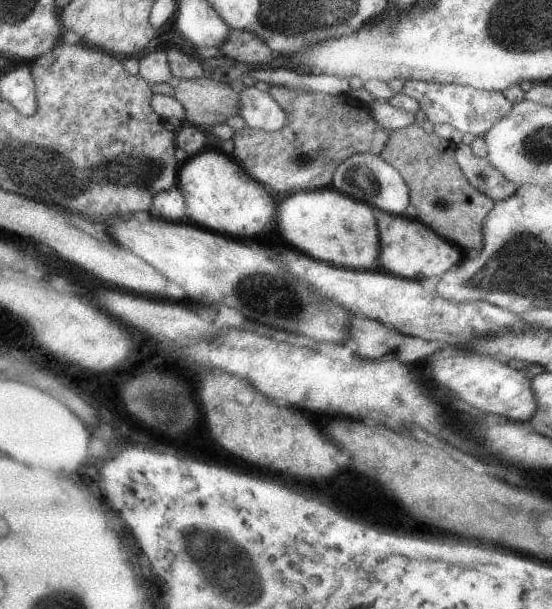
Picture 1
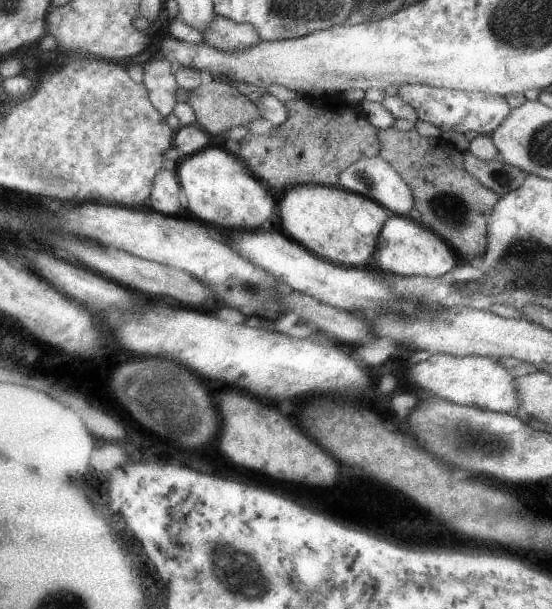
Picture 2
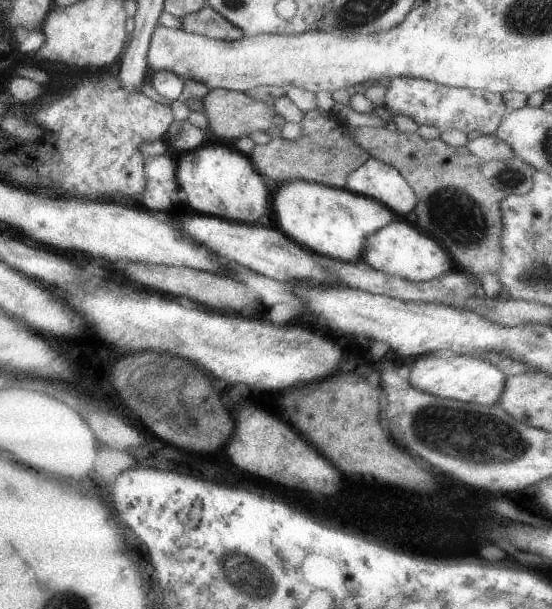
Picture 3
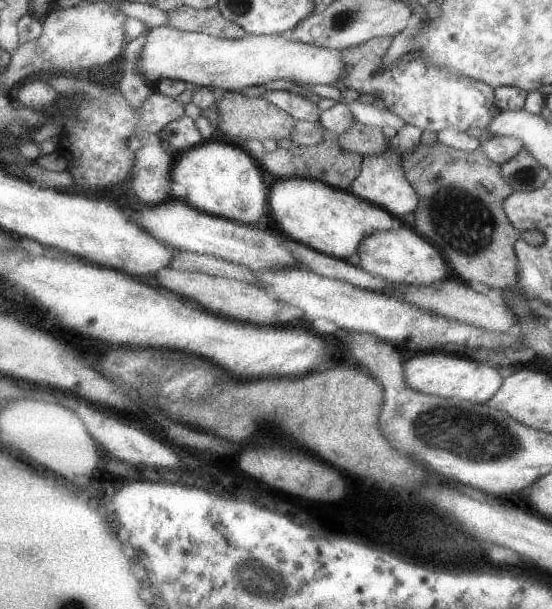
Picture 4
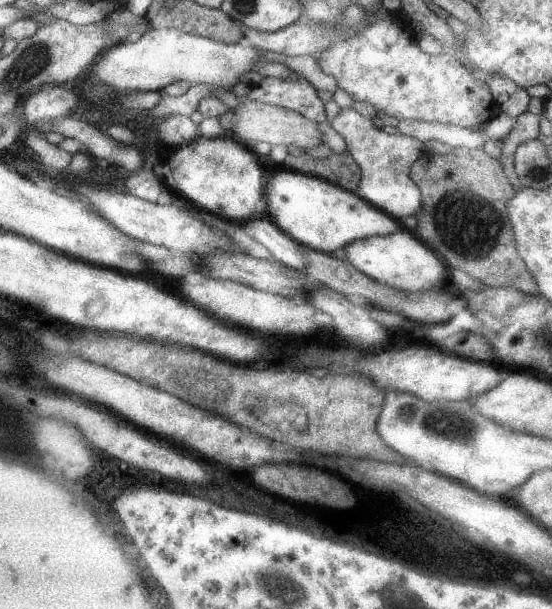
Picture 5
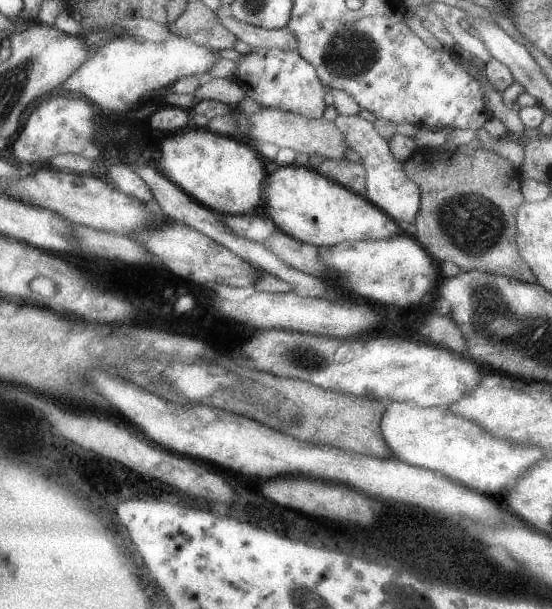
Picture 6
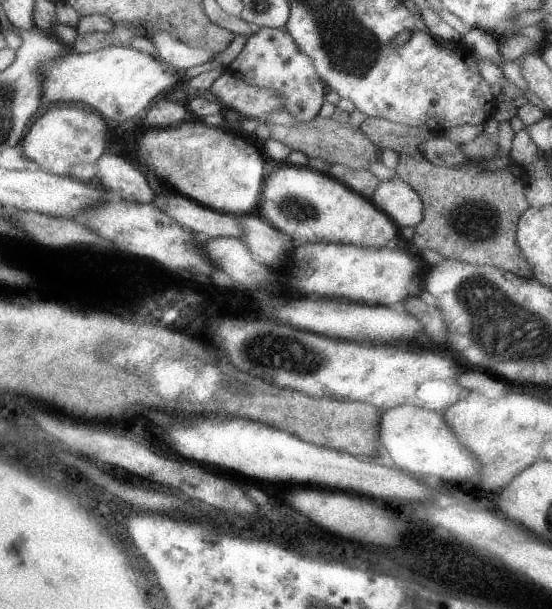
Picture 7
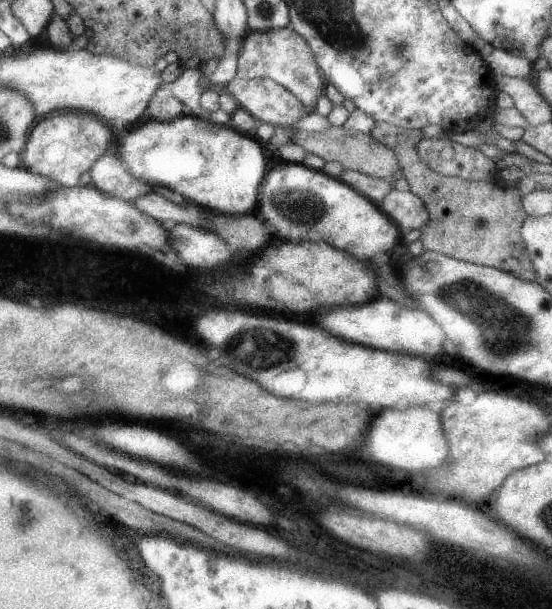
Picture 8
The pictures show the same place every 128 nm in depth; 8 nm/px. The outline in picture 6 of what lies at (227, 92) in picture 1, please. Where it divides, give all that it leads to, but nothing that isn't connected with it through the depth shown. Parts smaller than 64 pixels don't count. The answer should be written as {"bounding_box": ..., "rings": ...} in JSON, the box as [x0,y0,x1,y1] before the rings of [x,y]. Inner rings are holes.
{"bounding_box":[247,106,351,160],"rings":[[[263,106],[259,109],[259,112],[257,111],[247,118],[250,124],[247,140],[255,145],[261,142],[269,142],[277,147],[289,147],[297,153],[335,160],[347,160],[347,150],[351,150],[351,146],[347,144],[347,136],[341,132],[341,128],[337,126],[335,120],[327,120],[324,117],[310,119],[292,112]]]}

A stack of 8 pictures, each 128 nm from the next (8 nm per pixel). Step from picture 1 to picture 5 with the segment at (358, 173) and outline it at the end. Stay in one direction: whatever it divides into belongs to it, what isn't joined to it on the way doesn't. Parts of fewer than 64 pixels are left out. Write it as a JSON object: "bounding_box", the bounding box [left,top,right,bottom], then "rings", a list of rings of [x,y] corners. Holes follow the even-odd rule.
{"bounding_box":[330,108,426,222],"rings":[[[355,108],[341,109],[332,118],[330,125],[336,132],[340,131],[349,146],[349,153],[357,160],[362,169],[362,178],[356,194],[377,206],[380,210],[392,215],[400,222],[401,220],[404,221],[408,216],[416,217],[417,214],[420,214],[421,210],[424,210],[424,195],[421,188],[413,181],[410,173],[415,162],[426,152],[425,142],[421,142],[421,140],[408,135],[403,135],[400,132],[395,132],[394,135],[389,136],[385,130],[375,128],[372,120],[361,116]]]}

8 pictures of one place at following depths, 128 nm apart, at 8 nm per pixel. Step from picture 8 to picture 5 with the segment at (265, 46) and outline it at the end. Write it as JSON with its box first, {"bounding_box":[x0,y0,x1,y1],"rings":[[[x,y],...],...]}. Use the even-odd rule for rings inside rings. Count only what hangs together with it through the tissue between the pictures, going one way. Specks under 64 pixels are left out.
{"bounding_box":[249,71,327,124],"rings":[[[293,71],[292,76],[285,79],[265,77],[258,86],[252,84],[249,98],[253,101],[260,101],[299,112],[302,116],[309,118],[309,121],[313,120],[315,123],[321,124],[321,122],[327,121],[327,110],[325,110],[323,100],[319,98],[317,90],[301,75],[298,76]]]}

